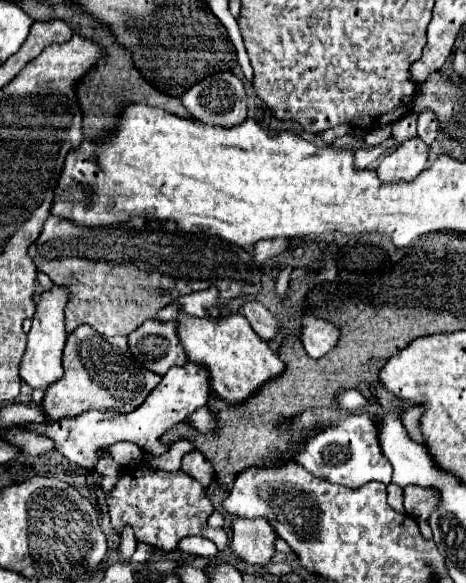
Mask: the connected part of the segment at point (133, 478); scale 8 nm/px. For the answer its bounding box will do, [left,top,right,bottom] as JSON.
[107,464,229,552]

